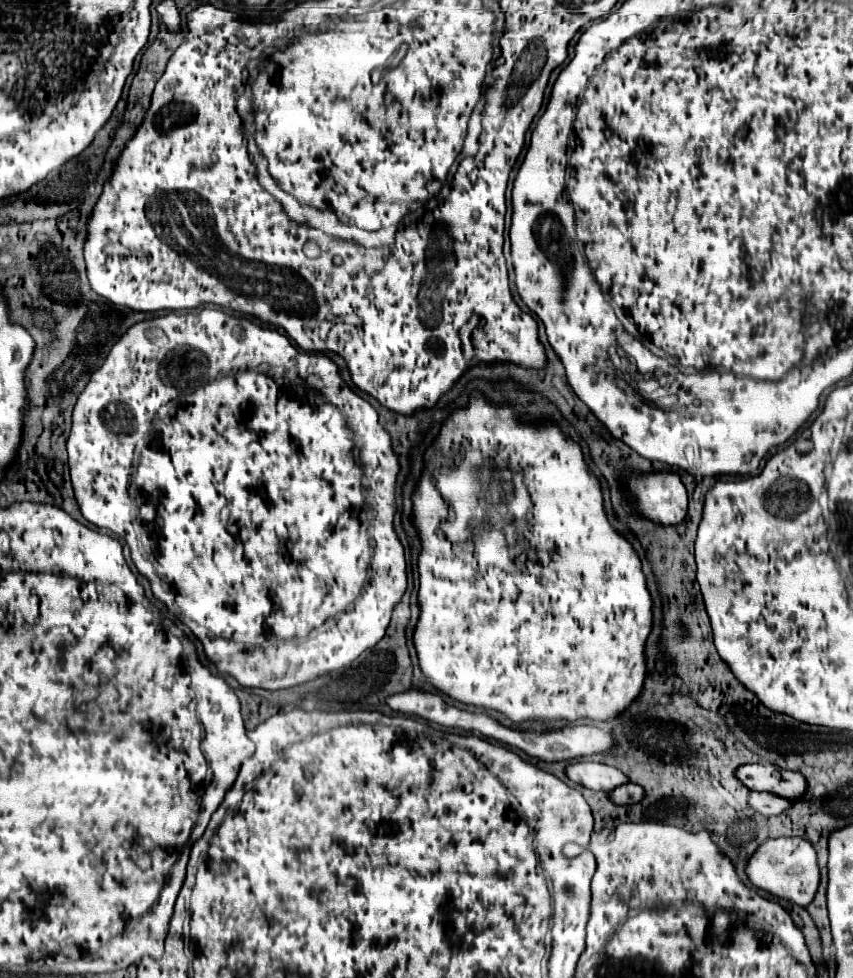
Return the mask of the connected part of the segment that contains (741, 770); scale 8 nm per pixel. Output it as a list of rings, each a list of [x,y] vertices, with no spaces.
[[[747,763],[737,767],[735,777],[751,791],[771,791],[787,799],[797,799],[805,791],[805,779],[795,771],[785,771],[769,763]]]

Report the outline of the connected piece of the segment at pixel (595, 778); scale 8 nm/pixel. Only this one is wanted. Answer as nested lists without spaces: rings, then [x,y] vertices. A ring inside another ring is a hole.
[[[575,761],[575,763],[567,765],[565,775],[573,783],[579,783],[593,791],[611,791],[611,787],[617,787],[617,785],[629,781],[615,767],[609,767],[605,763],[593,763],[593,761]]]

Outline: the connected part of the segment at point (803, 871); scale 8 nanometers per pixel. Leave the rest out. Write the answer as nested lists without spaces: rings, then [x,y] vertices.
[[[779,837],[763,841],[761,847],[757,847],[755,853],[749,857],[745,873],[755,887],[803,907],[813,901],[813,895],[819,887],[817,853],[811,843],[801,837]]]

